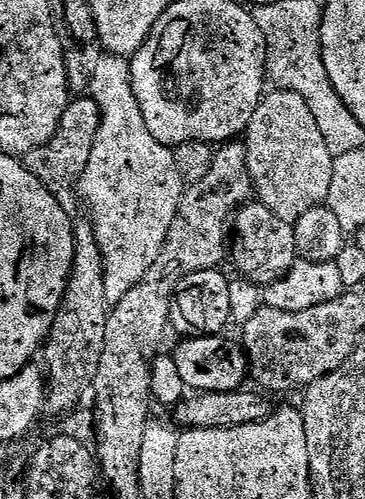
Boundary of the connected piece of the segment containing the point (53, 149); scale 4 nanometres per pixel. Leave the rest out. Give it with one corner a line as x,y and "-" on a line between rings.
73,97
62,120
58,124
56,134
46,144
34,148
30,153
23,155
24,166
38,179
43,186
57,196
64,196
67,190
77,189
82,172
90,162
92,140
98,136
100,127
100,109
90,97

